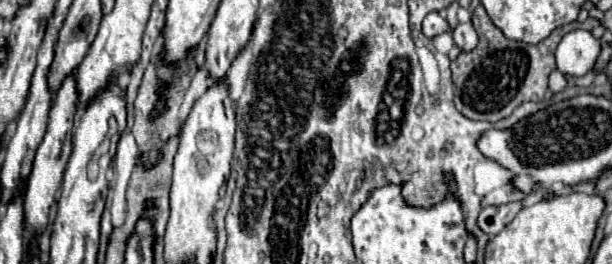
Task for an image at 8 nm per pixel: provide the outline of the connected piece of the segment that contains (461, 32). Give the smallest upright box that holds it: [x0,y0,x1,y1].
[452,22,478,52]

